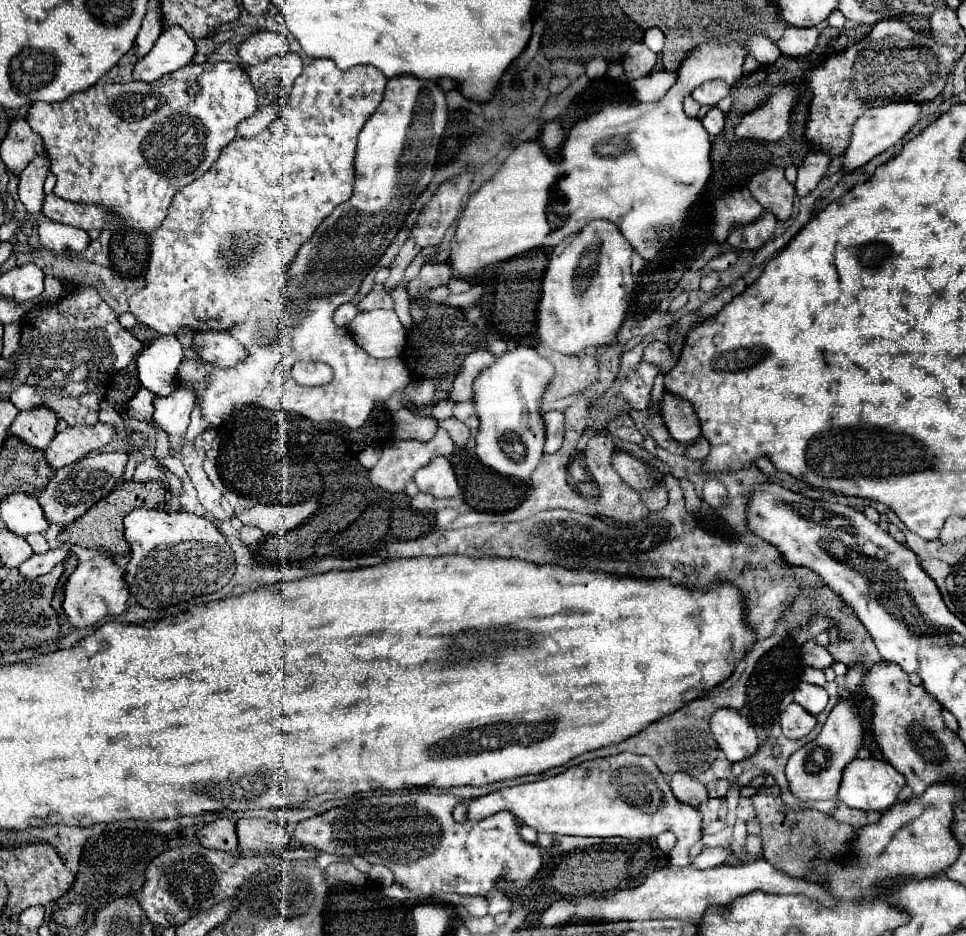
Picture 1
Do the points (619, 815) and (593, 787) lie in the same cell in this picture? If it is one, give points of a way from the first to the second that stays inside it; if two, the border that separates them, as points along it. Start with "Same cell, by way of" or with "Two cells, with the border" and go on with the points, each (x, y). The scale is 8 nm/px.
Same cell, by way of (604, 806)

